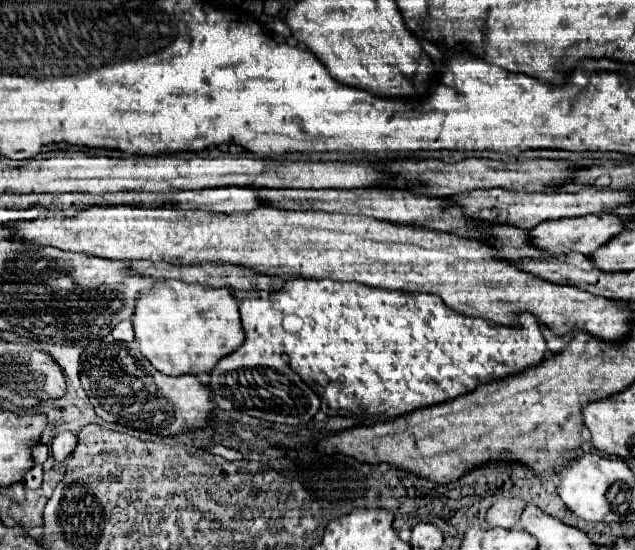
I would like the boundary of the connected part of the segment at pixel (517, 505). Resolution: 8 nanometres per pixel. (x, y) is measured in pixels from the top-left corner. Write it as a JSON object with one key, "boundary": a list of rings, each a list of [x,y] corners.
{"boundary":[[[517,497],[495,501],[487,511],[489,527],[505,527],[505,529],[517,527],[517,521],[519,521],[523,507],[525,507],[525,501],[521,501]]]}

